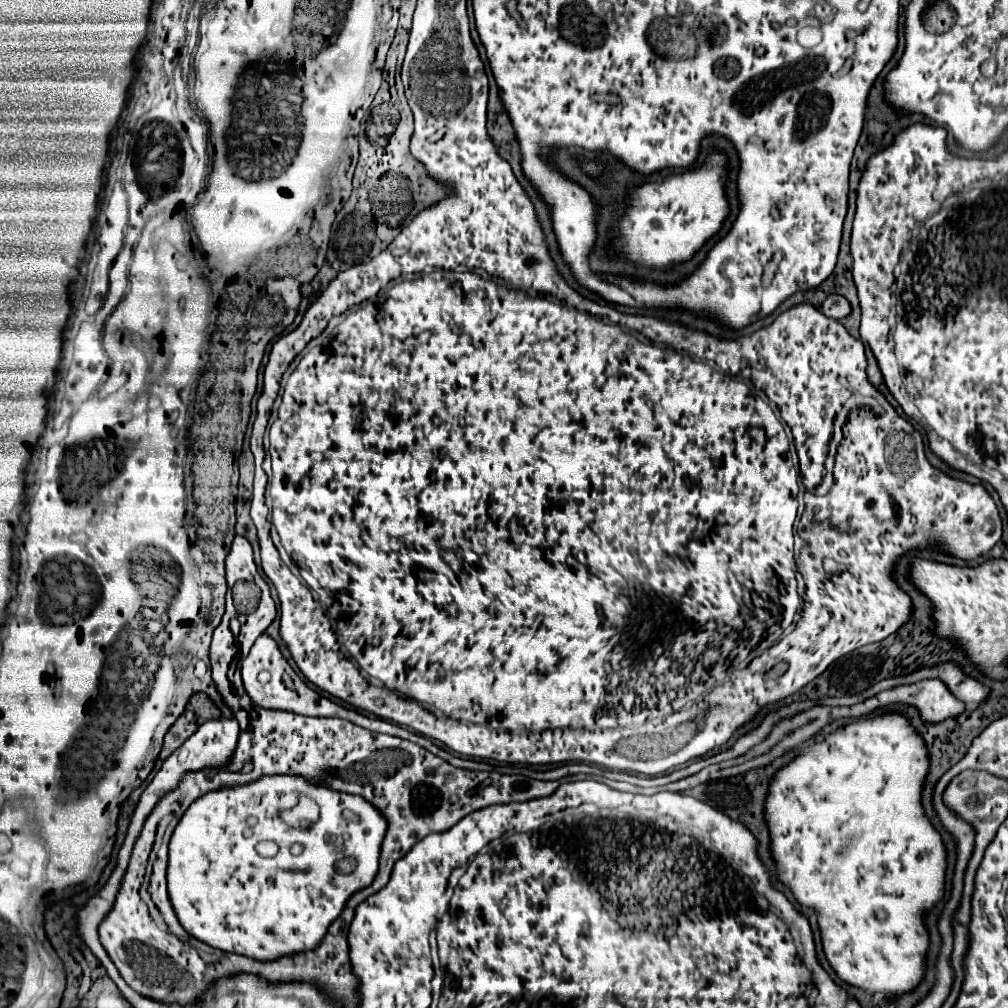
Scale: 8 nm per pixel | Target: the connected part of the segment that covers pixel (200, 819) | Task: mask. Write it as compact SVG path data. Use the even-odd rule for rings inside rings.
M262 776L254 784L218 788L218 792L208 792L194 802L184 812L169 841L167 890L182 928L212 948L254 960L278 960L278 956L290 956L292 952L314 950L326 934L326 928L342 914L346 900L372 884L378 874L382 836L388 824L382 812L368 800L362 800L362 796L314 786L304 776ZM296 792L312 798L320 806L318 820L306 822L302 830L290 828L278 818L280 808L292 808L298 802ZM260 840L274 840L280 848L278 854L274 858L258 856L254 846ZM294 842L304 844L304 852L298 856L290 854Z

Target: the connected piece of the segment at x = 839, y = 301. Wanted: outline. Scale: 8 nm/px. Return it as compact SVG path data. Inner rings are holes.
M830 294L824 302L822 302L822 312L828 316L828 318L834 318L834 320L840 320L840 318L846 318L850 312L852 312L852 306L850 302L840 296L840 294Z

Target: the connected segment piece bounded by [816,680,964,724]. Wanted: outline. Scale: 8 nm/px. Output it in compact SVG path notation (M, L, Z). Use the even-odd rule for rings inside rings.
M924 680L924 682L916 682L916 684L910 684L910 686L900 686L900 688L892 688L892 690L884 690L880 692L878 696L866 700L866 702L860 702L860 704L854 704L854 706L844 706L844 708L828 708L828 706L818 706L818 716L816 718L824 718L824 720L840 720L840 718L862 718L862 716L868 716L870 712L874 710L880 710L884 706L890 706L890 704L906 704L906 706L914 706L918 712L920 712L920 718L922 722L928 722L928 724L938 724L946 718L956 718L964 712L964 704L960 700L956 700L950 690L940 682L940 680Z

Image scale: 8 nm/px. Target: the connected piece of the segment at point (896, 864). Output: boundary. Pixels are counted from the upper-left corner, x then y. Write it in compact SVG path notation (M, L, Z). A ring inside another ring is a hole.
M886 714L878 718L856 720L846 728L832 732L822 744L814 744L804 748L802 754L792 760L786 768L782 768L774 782L770 784L768 800L766 800L766 820L772 838L772 856L778 862L778 874L784 884L790 886L796 900L808 908L814 908L820 914L820 930L822 930L822 944L824 954L830 966L836 970L838 978L852 984L866 988L870 992L886 992L890 996L904 994L912 990L924 976L924 954L928 948L926 928L922 926L922 914L932 908L944 894L944 870L946 870L946 852L940 840L940 834L932 828L928 818L924 816L920 794L928 772L928 750L924 748L922 740L908 724L902 714Z

